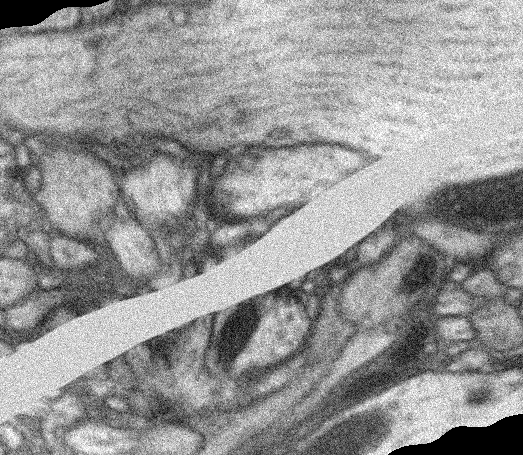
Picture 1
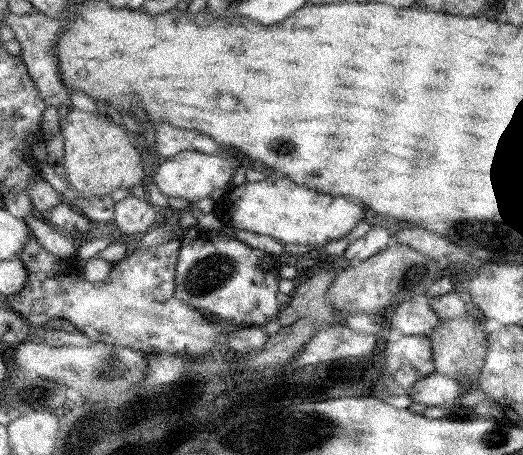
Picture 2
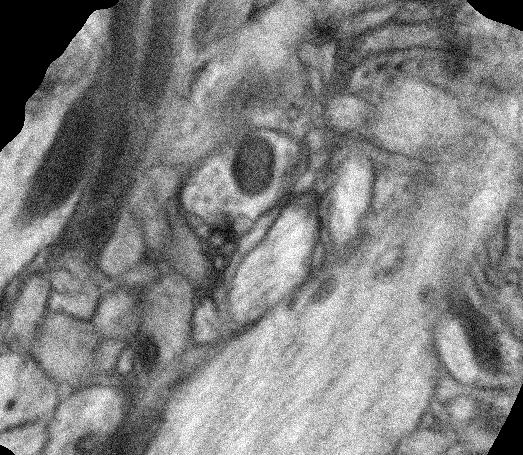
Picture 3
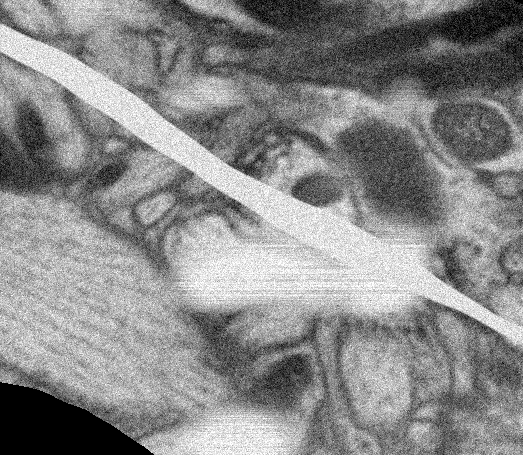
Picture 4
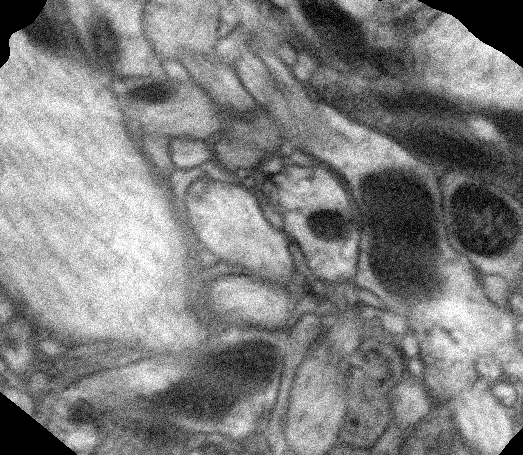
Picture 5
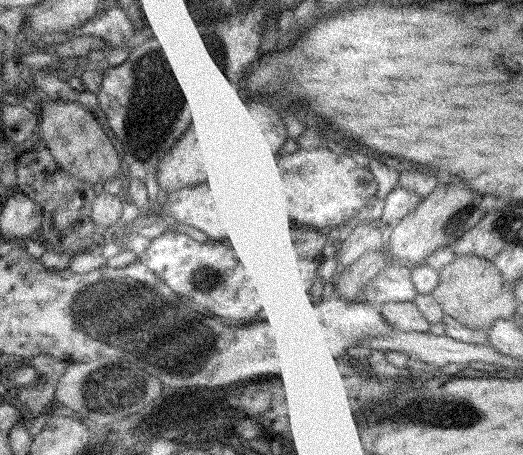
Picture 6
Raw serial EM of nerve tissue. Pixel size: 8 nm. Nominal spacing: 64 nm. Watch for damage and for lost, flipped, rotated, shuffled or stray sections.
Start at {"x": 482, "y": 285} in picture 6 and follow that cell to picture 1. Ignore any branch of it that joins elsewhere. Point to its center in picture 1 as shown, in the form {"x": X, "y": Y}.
{"x": 499, "y": 328}

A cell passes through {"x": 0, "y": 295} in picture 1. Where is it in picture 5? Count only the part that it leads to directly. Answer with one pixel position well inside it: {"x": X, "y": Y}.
{"x": 482, "y": 418}

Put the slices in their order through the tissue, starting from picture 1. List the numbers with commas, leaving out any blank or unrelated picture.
1, 2, 3, 4, 5, 6

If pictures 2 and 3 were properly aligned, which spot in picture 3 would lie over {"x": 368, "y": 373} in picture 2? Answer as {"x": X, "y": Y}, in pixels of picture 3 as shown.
{"x": 82, "y": 250}

